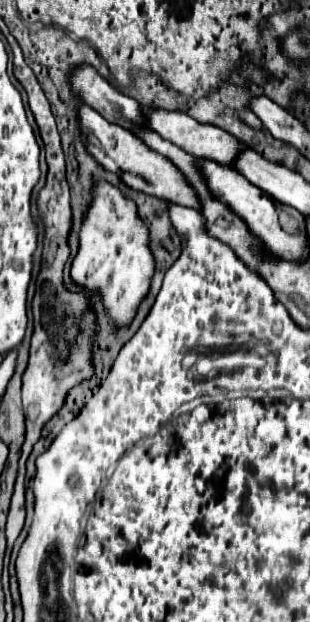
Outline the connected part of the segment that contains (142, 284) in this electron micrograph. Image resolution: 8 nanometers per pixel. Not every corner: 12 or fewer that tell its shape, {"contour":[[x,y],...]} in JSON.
{"contour":[[99,183],[73,281],[131,323],[155,263],[117,187]]}

